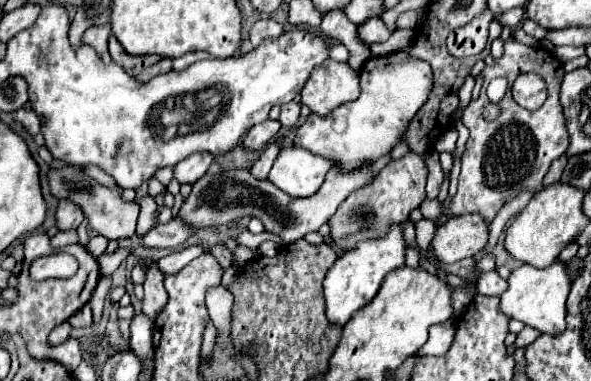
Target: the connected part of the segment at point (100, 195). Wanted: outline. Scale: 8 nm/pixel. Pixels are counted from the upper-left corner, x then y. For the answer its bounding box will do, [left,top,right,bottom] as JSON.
[49,165,139,239]

